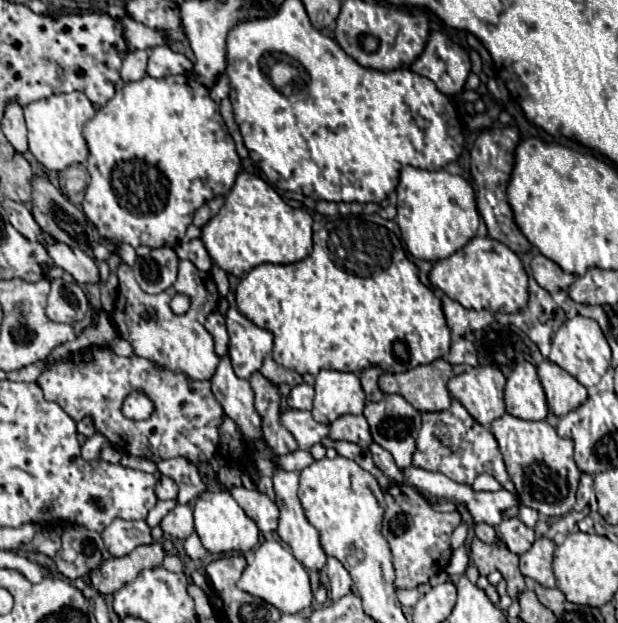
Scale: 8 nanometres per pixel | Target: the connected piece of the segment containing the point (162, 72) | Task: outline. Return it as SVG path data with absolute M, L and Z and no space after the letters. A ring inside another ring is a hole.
M156 46L150 50L148 76L162 78L162 76L186 74L186 72L192 72L192 62L184 54L174 52L170 46Z

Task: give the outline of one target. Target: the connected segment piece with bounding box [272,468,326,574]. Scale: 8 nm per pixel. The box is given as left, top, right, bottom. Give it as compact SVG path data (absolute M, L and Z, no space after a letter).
M276 470L274 476L274 490L276 490L276 504L280 508L280 520L278 520L278 536L282 542L286 542L294 554L294 558L312 574L320 574L324 570L324 564L326 564L326 554L320 546L320 538L318 538L318 530L306 520L304 516L304 510L302 510L302 504L298 502L298 474L296 472L286 472L286 470Z

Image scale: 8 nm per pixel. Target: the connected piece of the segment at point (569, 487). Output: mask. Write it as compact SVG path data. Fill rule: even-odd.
M510 414L496 418L490 424L490 430L500 444L500 452L516 486L520 504L550 518L568 514L574 508L578 478L582 474L572 460L572 440L560 438L546 420L528 422Z

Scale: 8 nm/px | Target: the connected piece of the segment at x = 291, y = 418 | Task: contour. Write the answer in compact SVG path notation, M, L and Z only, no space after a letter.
M286 410L282 412L280 420L290 430L290 434L296 438L300 450L310 450L316 442L328 436L328 424L316 422L310 412Z

